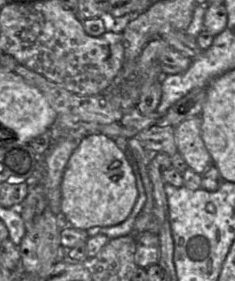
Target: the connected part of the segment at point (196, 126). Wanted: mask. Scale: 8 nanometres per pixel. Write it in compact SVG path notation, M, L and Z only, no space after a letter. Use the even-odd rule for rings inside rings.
M200 115L188 118L175 126L174 137L178 152L193 171L201 175L213 164L201 136Z

